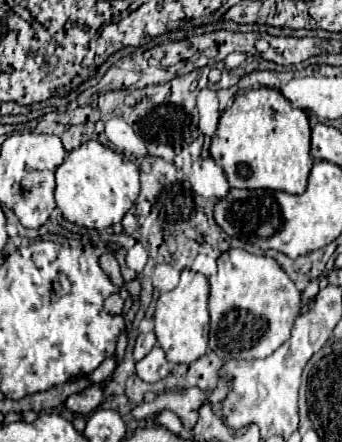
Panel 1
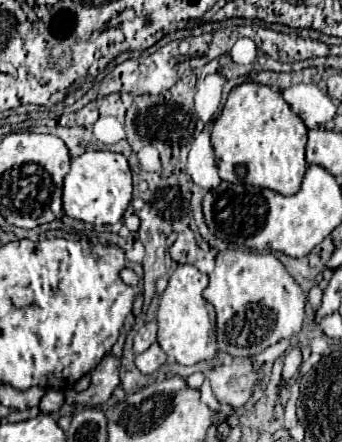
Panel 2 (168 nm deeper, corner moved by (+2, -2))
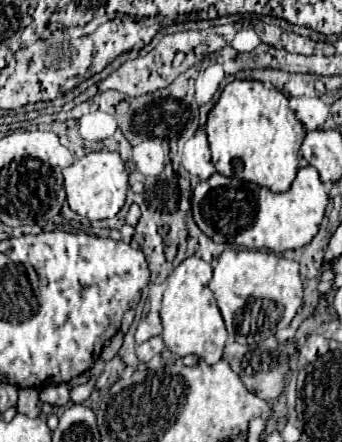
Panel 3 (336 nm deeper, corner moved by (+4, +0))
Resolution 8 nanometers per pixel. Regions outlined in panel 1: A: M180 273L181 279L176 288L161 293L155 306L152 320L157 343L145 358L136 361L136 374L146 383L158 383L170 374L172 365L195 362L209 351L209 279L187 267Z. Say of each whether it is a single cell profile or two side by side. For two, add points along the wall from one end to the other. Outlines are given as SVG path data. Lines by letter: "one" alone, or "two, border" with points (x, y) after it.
A: two, border (157, 343), (163, 350), (166, 359), (172, 364)

